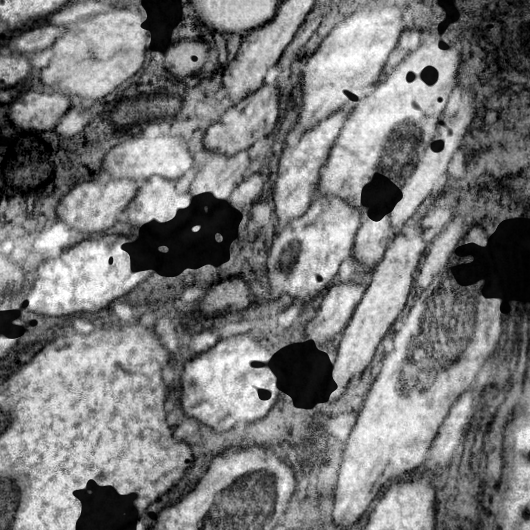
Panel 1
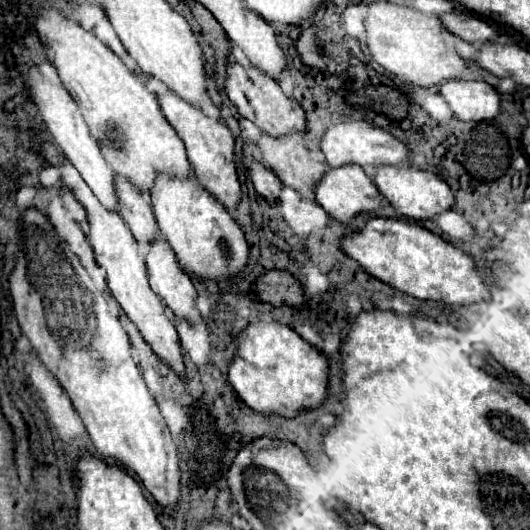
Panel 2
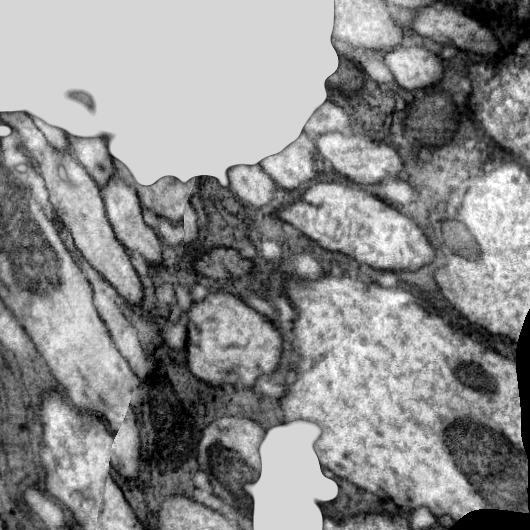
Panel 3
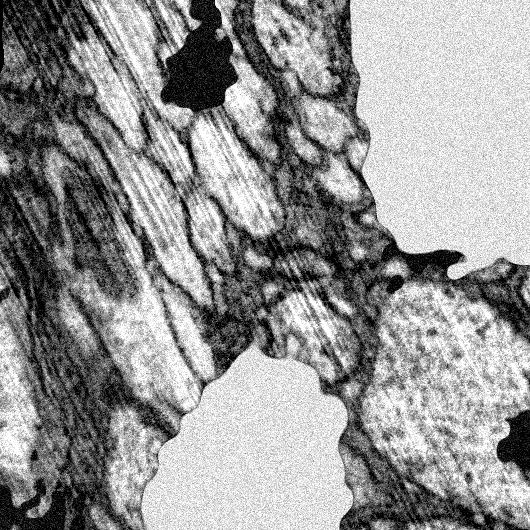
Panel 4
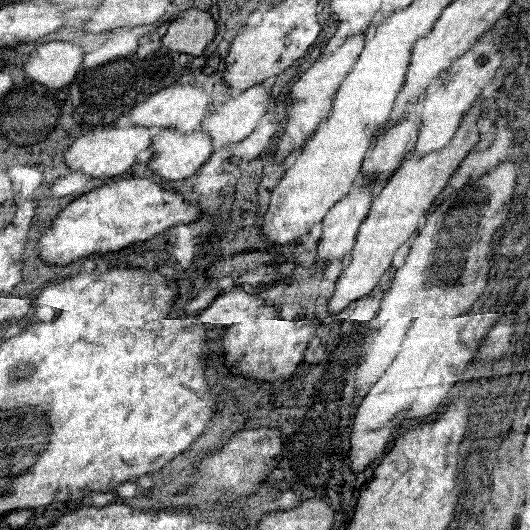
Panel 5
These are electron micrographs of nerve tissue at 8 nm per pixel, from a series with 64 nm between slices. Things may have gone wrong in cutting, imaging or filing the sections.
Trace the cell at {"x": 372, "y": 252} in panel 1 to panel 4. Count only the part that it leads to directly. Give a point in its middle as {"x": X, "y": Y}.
{"x": 169, "y": 151}

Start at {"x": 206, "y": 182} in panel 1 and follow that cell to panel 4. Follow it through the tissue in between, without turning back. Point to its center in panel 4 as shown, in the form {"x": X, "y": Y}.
{"x": 322, "y": 122}

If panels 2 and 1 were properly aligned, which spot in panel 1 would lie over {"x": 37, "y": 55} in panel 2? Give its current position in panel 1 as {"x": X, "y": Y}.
{"x": 479, "y": 60}

